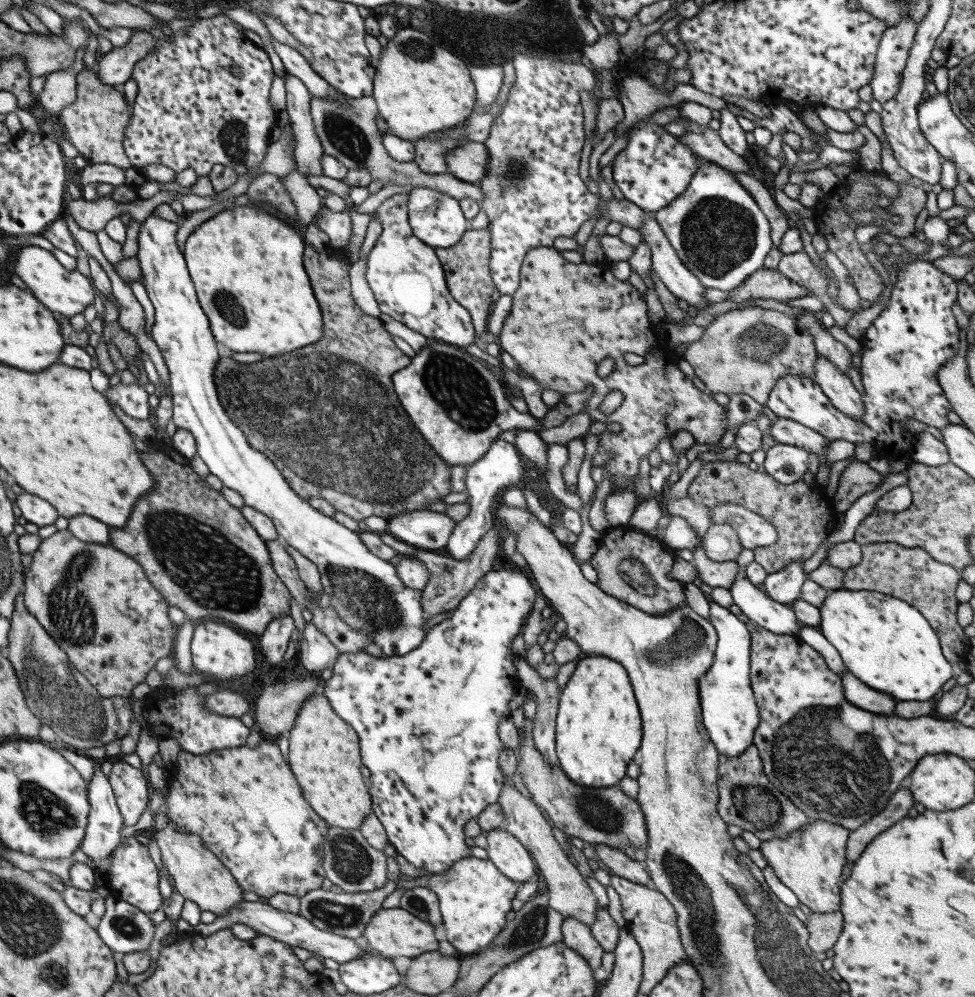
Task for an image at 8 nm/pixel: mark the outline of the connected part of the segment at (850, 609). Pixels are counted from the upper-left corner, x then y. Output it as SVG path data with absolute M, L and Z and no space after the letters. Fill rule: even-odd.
M835 590L829 592L823 606L819 608L821 622L817 630L837 648L839 656L843 658L847 670L879 692L891 694L897 700L929 700L945 680L951 678L951 664L941 656L941 642L935 636L929 622L921 616L917 608L907 604L905 600L887 596L883 592L869 592L869 590Z

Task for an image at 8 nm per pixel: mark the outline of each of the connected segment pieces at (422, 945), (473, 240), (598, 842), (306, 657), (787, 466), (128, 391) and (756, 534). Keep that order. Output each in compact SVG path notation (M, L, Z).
M379 908L375 912L375 916L371 916L371 920L365 924L363 928L363 938L367 940L369 948L377 952L377 956L393 960L397 956L407 956L407 958L417 958L423 952L431 952L439 948L439 942L433 938L433 926L427 924L425 920L419 920L417 916L409 914L403 908Z
M465 230L453 248L433 248L433 254L437 256L441 270L445 274L447 292L449 296L467 310L467 314L473 320L475 332L485 334L487 332L487 320L491 312L491 294L495 292L495 286L489 278L489 232L487 230Z
M525 720L525 740L519 744L519 766L517 774L521 774L521 780L525 788L531 792L533 802L541 806L551 822L571 838L579 838L585 846L609 846L615 850L625 848L637 848L647 850L647 826L645 816L641 812L641 806L637 800L615 788L585 788L579 784L569 782L559 766L549 768L545 760L537 754L531 740L531 728L533 724Z
M309 622L301 634L301 640L299 640L299 660L301 664L309 670L309 672L323 672L327 668L333 668L337 658L339 658L339 650L327 640L325 634L321 634L313 622Z
M775 444L765 452L763 470L779 484L793 484L809 470L809 452L793 444Z
M133 384L133 386L109 386L109 390L105 392L105 398L115 404L123 414L131 416L131 418L139 418L139 420L147 420L147 404L149 404L149 394Z
M729 502L711 504L707 508L707 518L713 524L729 524L743 548L757 548L757 546L771 546L777 540L777 532L773 524L769 524L765 518Z

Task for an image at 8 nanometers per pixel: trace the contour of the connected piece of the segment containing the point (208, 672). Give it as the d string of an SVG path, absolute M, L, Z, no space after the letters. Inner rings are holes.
M199 622L199 626L195 626L193 638L191 638L191 664L193 664L195 672L201 676L229 680L229 678L251 672L257 664L257 654L251 646L251 640L247 640L247 636L243 632L239 632L231 626Z

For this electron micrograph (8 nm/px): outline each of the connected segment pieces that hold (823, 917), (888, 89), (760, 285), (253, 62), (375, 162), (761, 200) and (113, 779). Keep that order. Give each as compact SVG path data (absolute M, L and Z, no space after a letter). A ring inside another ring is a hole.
M811 912L807 916L807 932L809 932L809 940L807 946L817 954L817 952L825 952L829 948L833 948L833 944L837 942L841 928L843 928L843 914L837 912Z
M901 20L897 26L887 28L883 40L877 44L869 86L873 90L873 98L881 104L893 100L901 88L903 68L907 64L915 28L917 24L913 20Z
M759 268L741 284L741 288L735 288L731 292L731 302L743 302L743 300L775 300L775 302L789 302L799 298L817 298L819 292L811 292L811 288L791 282L785 276L781 276L777 270Z
M227 16L193 18L189 26L175 34L153 34L153 38L153 50L139 58L131 72L131 80L137 84L137 96L121 144L133 168L139 170L147 164L163 164L173 172L191 168L197 178L201 178L207 176L215 164L223 164L237 176L247 174L249 184L257 180L263 174L259 166L271 144L269 132L277 126L277 108L269 100L271 84L277 74L273 72L269 54L245 38L243 32L235 30ZM233 68L239 68L241 76L233 76Z
M365 96L365 98L351 98L351 110L339 108L333 102L327 100L311 100L311 118L315 124L315 132L319 136L319 142L323 146L325 156L333 156L335 160L339 160L347 170L363 170L369 172L369 176L373 178L373 182L381 182L383 186L407 186L407 188L415 188L415 186L427 186L433 188L441 194L447 194L455 200L463 200L473 198L475 202L481 204L483 194L475 184L467 184L463 180L457 180L453 174L445 172L445 174L425 174L417 168L415 162L397 162L393 160L383 142L381 142L381 134L377 130L375 124L375 116L377 116L377 102L373 96Z
M735 172L735 178L741 182L741 186L753 196L753 200L759 204L761 212L767 216L769 220L769 228L771 228L771 244L773 248L781 250L781 238L783 234L793 226L787 218L787 214L775 204L775 198L771 198L771 194L763 188L763 184L759 180L755 180L749 174L741 174Z
M115 762L111 766L107 782L123 816L123 826L133 826L143 810L147 810L151 798L147 780L141 776L139 768L133 768L125 762Z

